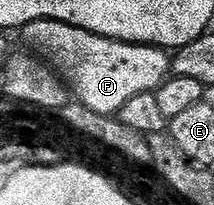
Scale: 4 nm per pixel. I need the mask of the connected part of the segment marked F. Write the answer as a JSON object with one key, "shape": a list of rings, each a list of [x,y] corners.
{"shape":[[[35,20],[34,22],[25,24],[23,28],[19,29],[18,36],[21,36],[21,38],[24,39],[25,46],[29,48],[25,49],[27,49],[33,57],[39,58],[43,61],[43,63],[55,69],[61,81],[66,82],[67,87],[74,93],[75,99],[76,96],[80,99],[77,101],[79,101],[83,107],[87,108],[90,112],[97,112],[100,116],[116,116],[122,110],[122,106],[126,106],[126,102],[130,102],[132,98],[138,98],[138,94],[155,92],[156,89],[159,88],[170,75],[170,56],[165,49],[153,48],[147,44],[126,44],[123,40],[111,40],[105,36],[99,36],[93,32],[87,32],[81,28],[75,28],[74,26],[70,26],[61,20]]]}

